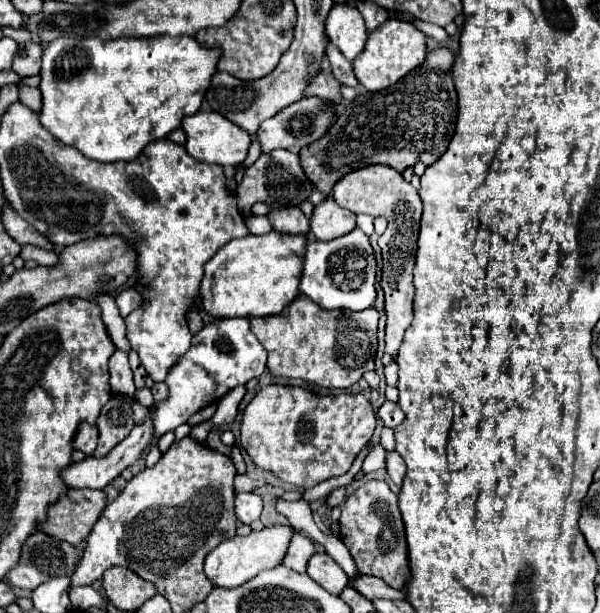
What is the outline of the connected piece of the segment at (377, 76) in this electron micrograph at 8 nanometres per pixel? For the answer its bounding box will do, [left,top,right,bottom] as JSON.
[352,18,428,92]

